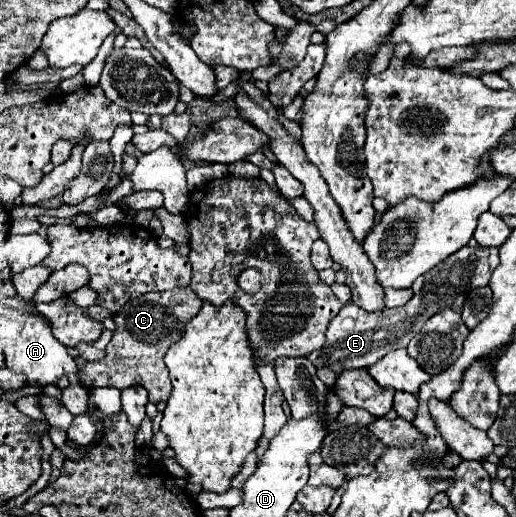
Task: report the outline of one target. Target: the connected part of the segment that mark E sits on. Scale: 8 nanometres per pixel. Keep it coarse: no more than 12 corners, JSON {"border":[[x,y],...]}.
{"border":[[466,246],[418,276],[402,308],[348,302],[308,360],[336,374],[406,348],[488,286],[498,248]]}

